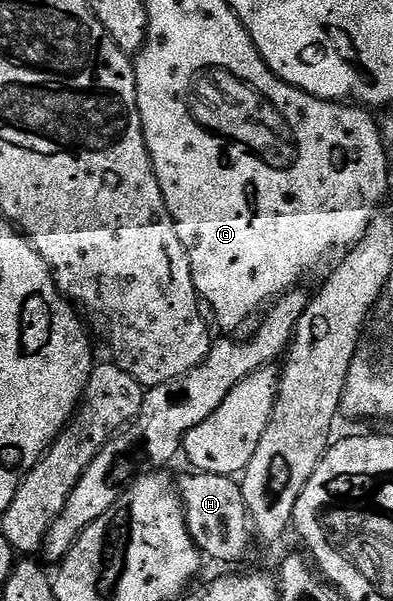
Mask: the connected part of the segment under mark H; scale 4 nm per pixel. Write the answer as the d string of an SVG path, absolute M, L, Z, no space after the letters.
M192 471L191 476L178 477L179 496L187 519L187 529L193 542L204 557L231 564L247 552L253 541L251 515L247 513L243 489L230 476L218 476L208 472Z

